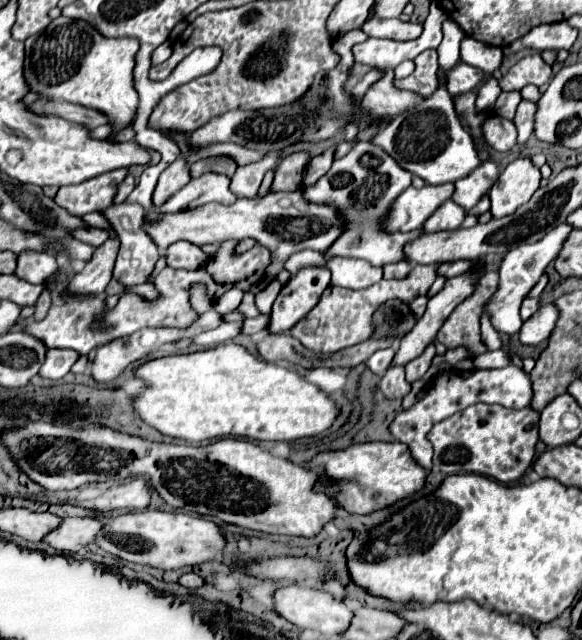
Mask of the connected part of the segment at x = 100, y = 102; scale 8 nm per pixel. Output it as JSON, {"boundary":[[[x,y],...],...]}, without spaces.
{"boundary":[[[59,16],[51,20],[51,24],[41,30],[35,36],[29,36],[25,40],[25,78],[31,86],[31,90],[37,90],[41,96],[53,98],[53,100],[67,100],[81,106],[91,106],[95,110],[101,110],[111,118],[111,126],[115,130],[121,130],[131,124],[137,112],[139,96],[133,86],[133,68],[135,68],[135,54],[137,54],[137,38],[105,38],[101,32],[97,32],[89,22],[85,20],[69,20],[65,16]]]}

